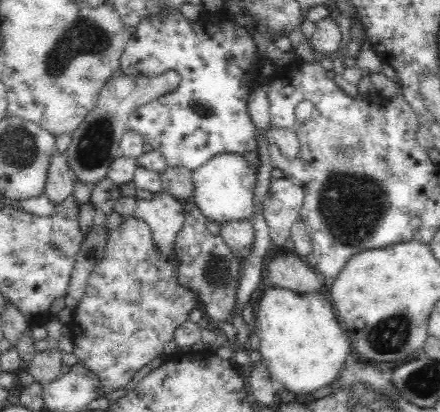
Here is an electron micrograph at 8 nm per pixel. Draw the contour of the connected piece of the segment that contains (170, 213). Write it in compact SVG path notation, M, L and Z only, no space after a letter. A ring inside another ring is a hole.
M162 190L151 200L139 200L133 196L121 196L113 206L113 212L124 219L141 218L149 225L157 249L163 255L172 256L178 230L184 223L185 210L179 199Z

